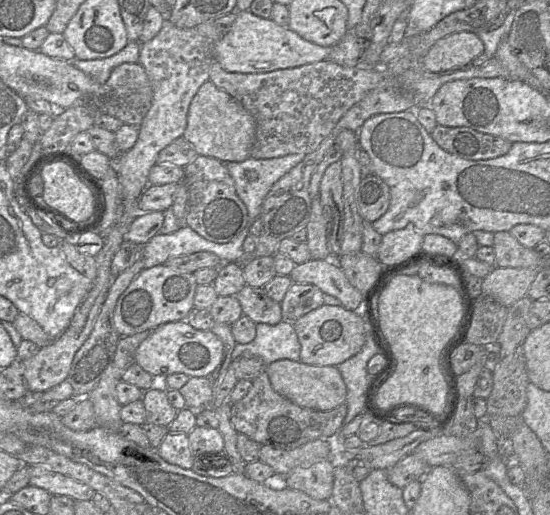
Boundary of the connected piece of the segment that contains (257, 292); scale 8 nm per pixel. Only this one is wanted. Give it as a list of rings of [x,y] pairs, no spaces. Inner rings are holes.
[[[245,285],[237,294],[242,312],[256,324],[275,325],[282,321],[282,310],[279,302],[271,299],[263,287]]]

